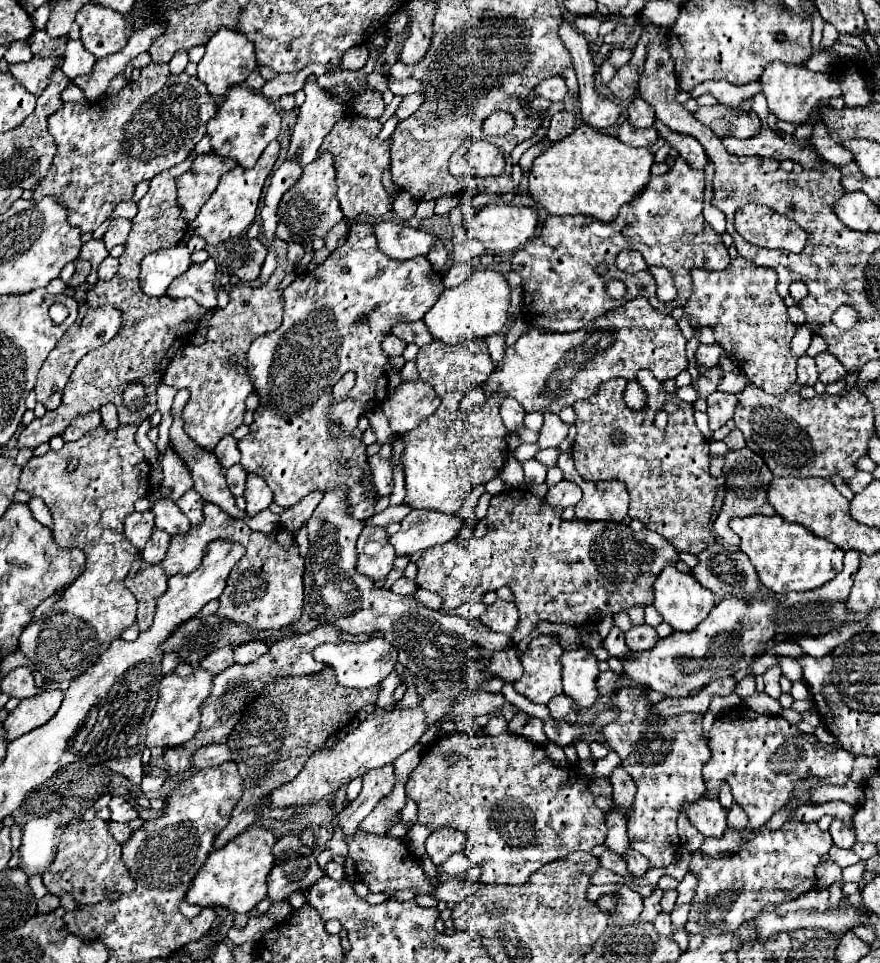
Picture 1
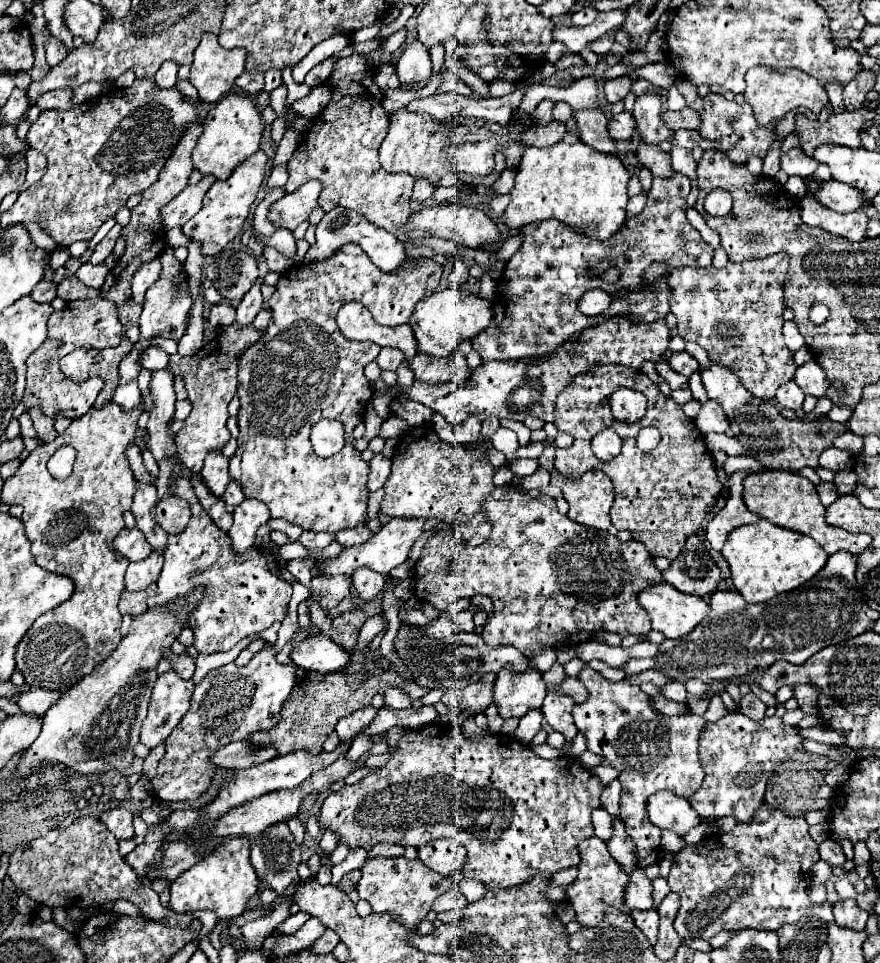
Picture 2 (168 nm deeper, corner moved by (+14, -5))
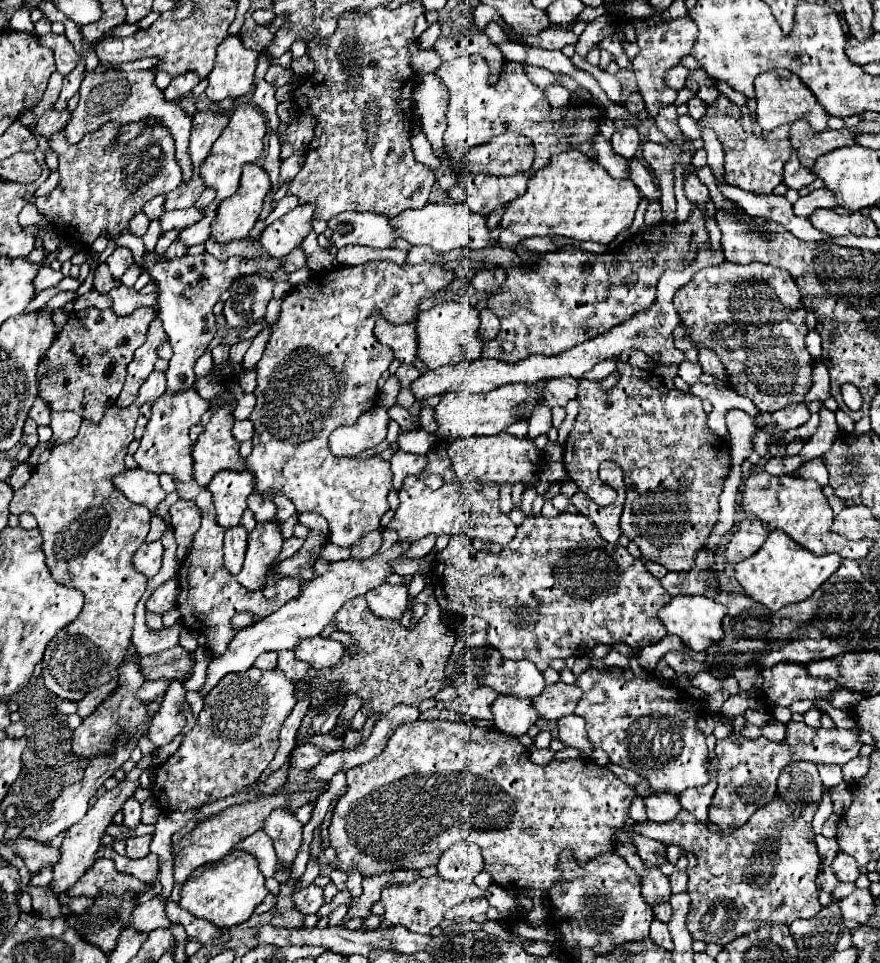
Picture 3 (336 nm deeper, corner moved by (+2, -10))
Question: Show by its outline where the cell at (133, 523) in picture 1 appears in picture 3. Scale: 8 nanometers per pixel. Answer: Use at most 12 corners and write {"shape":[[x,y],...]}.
{"shape":[[161,541],[143,543],[133,565],[145,577],[161,569]]}

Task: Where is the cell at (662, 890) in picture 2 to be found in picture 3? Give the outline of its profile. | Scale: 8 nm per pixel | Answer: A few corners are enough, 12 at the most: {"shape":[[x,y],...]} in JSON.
{"shape":[[675,871],[669,877],[673,893],[687,887],[687,871]]}

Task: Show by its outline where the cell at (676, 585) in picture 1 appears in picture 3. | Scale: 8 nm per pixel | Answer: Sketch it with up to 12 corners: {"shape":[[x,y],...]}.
{"shape":[[673,597],[659,609],[667,633],[693,651],[723,637],[727,607]]}

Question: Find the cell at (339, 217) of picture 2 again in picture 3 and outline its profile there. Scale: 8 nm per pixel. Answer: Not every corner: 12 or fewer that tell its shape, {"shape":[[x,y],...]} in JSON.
{"shape":[[341,213],[327,227],[335,247],[385,249],[397,237],[387,217]]}

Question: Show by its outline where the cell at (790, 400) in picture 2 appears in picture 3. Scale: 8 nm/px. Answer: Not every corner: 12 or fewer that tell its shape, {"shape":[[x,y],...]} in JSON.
{"shape":[[805,403],[773,413],[773,425],[781,431],[797,429],[811,413]]}

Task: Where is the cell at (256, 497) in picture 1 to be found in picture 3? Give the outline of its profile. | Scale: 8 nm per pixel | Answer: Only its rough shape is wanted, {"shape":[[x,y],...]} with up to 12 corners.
{"shape":[[259,523],[237,581],[263,589],[283,537],[277,523]]}

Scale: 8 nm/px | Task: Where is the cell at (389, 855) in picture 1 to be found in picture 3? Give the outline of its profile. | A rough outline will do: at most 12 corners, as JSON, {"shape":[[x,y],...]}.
{"shape":[[439,875],[385,887],[383,921],[429,933],[453,905],[485,897]]}

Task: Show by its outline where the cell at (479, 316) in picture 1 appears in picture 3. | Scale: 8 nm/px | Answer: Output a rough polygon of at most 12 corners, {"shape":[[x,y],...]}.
{"shape":[[467,299],[417,315],[427,369],[481,357],[479,311]]}

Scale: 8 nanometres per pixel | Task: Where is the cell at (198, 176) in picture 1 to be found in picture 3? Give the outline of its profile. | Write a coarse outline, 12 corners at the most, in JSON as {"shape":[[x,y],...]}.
{"shape":[[197,207],[165,211],[159,217],[163,233],[195,225],[203,211]]}

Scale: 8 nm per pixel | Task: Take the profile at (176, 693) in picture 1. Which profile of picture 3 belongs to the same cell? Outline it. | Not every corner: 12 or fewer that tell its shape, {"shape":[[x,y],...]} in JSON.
{"shape":[[173,681],[153,717],[149,739],[157,747],[171,743],[185,727],[179,703],[181,681]]}

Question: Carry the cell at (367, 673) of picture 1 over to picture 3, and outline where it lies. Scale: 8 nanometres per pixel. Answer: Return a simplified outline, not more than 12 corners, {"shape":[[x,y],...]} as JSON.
{"shape":[[317,635],[297,643],[293,653],[317,669],[341,659],[339,641]]}

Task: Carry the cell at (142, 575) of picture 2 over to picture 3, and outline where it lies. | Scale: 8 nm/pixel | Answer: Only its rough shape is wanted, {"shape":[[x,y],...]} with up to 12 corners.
{"shape":[[171,579],[155,589],[147,611],[159,615],[177,605],[179,583]]}

